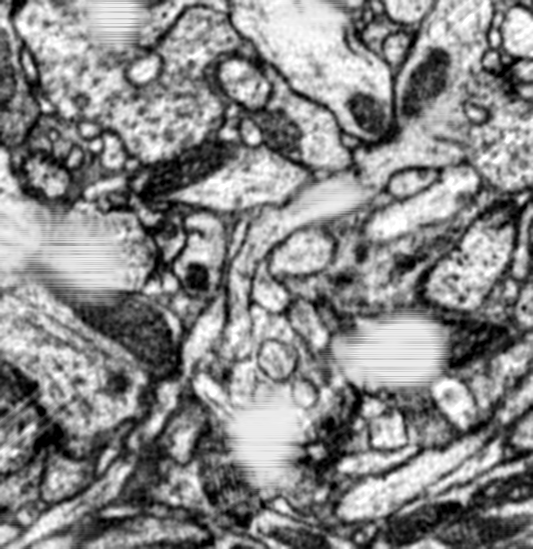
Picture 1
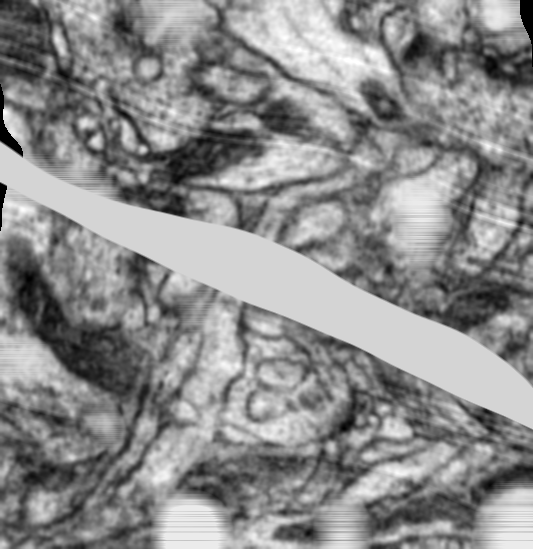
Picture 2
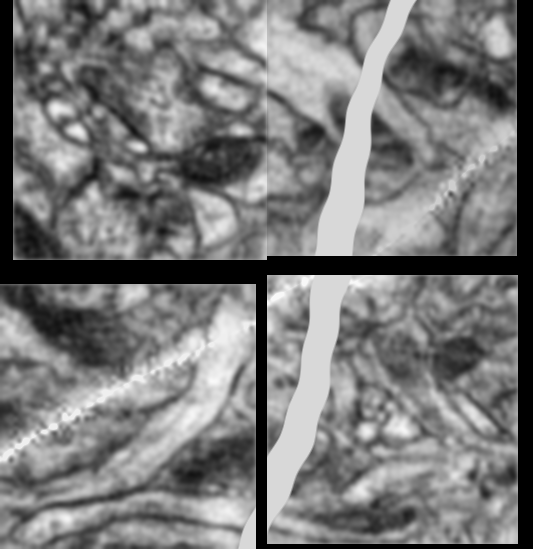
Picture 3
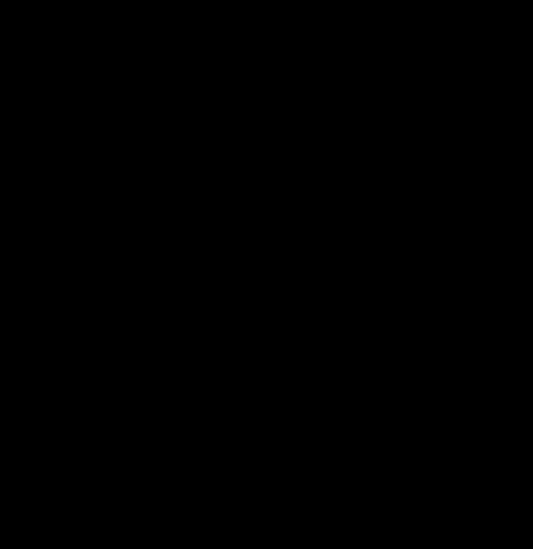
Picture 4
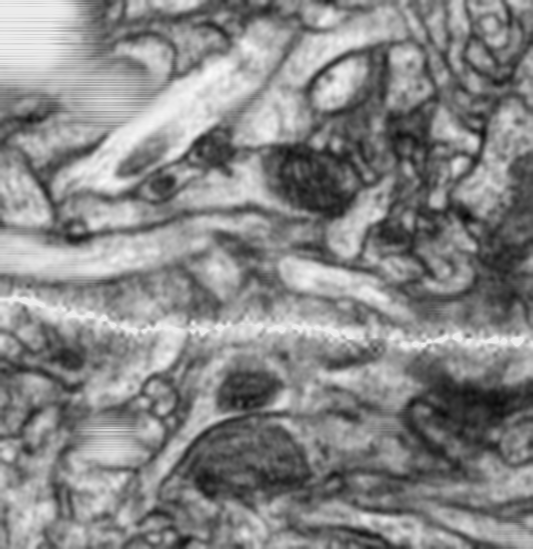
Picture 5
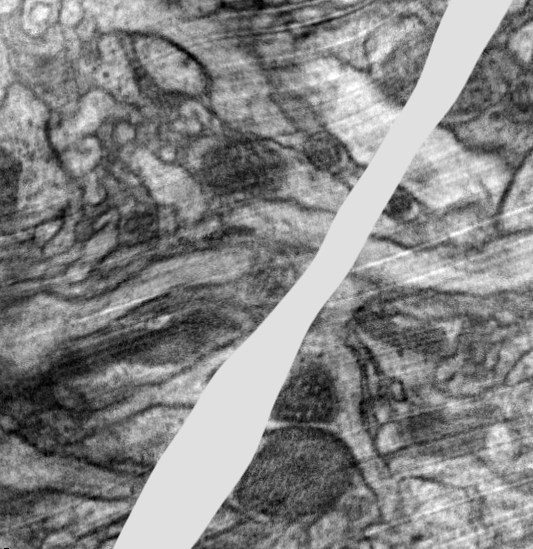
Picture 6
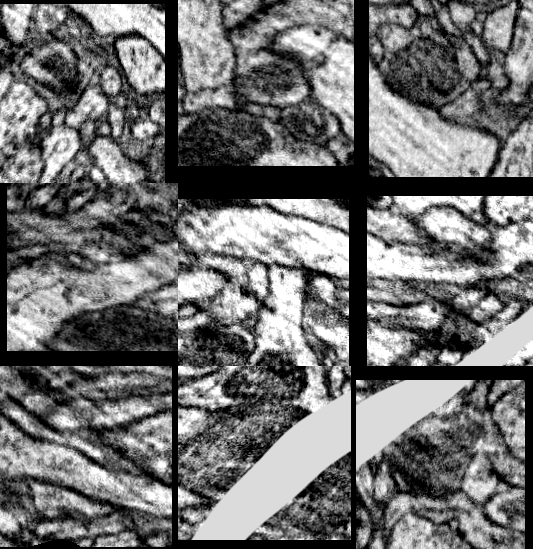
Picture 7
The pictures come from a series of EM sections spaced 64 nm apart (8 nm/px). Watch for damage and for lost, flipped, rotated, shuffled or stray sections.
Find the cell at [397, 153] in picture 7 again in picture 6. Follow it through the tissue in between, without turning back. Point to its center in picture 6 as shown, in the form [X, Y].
[429, 162]

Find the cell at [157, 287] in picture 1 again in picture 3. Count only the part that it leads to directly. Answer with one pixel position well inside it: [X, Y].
[132, 292]

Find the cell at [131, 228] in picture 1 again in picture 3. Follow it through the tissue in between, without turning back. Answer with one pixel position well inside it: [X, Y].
[109, 236]

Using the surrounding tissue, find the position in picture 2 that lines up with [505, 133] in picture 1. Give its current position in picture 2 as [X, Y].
[493, 110]

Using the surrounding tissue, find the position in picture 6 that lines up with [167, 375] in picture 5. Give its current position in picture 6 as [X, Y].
[384, 380]

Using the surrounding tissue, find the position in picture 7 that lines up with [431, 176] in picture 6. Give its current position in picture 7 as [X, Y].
[412, 151]

